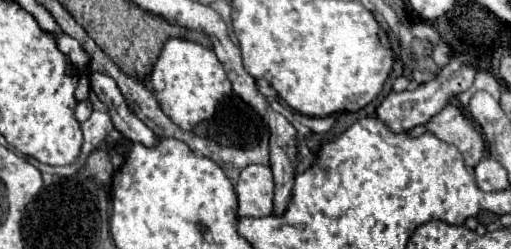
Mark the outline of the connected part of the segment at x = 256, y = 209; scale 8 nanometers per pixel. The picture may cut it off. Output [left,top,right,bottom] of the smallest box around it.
[238,165,274,219]

